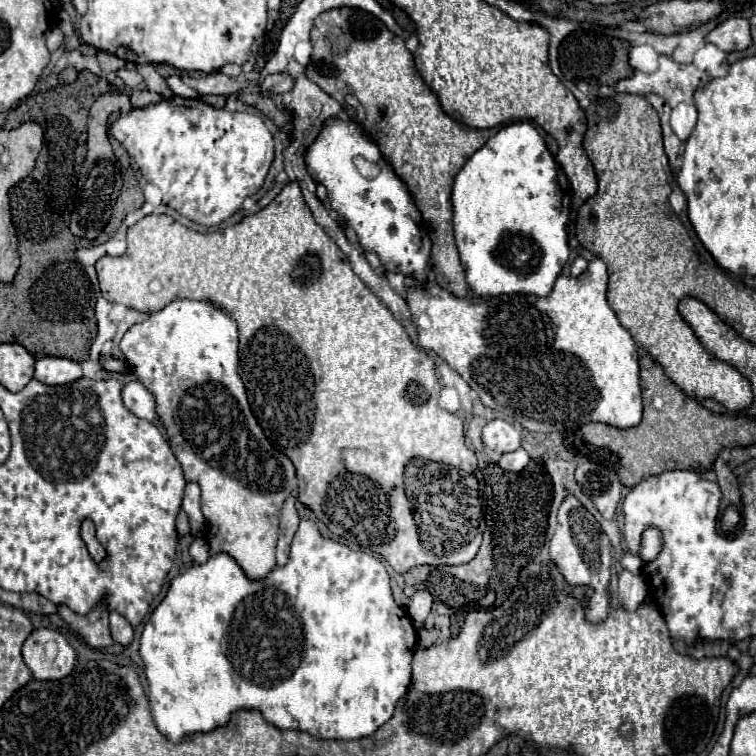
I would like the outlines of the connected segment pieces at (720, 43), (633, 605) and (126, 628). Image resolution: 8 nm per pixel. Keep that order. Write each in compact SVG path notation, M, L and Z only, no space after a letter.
M729 17L721 25L717 25L707 37L707 43L717 45L721 51L743 51L751 45L751 33L749 33L749 21L743 17Z
M623 571L619 575L619 603L635 611L647 597L647 587L639 575L633 575L631 571Z
M111 611L109 615L109 629L111 629L111 639L123 647L129 647L133 641L133 627L121 617L117 611Z

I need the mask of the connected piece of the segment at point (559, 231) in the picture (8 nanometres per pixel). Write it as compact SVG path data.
M519 121L501 127L457 173L453 193L453 235L459 249L461 265L465 267L467 285L477 295L513 295L531 293L545 297L551 293L557 275L569 259L567 221L571 203L571 185L561 167L551 157L537 129Z

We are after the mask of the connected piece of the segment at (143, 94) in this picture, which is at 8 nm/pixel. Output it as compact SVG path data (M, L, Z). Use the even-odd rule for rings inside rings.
M135 89L135 91L131 93L131 105L133 105L133 107L147 107L147 105L157 103L159 99L161 99L161 95L151 93L151 91L139 91L139 89Z

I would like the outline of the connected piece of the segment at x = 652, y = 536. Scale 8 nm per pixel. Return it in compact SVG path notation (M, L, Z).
M647 529L643 533L643 543L641 543L639 557L643 561L651 561L651 559L657 557L659 551L661 551L661 533L657 529Z

